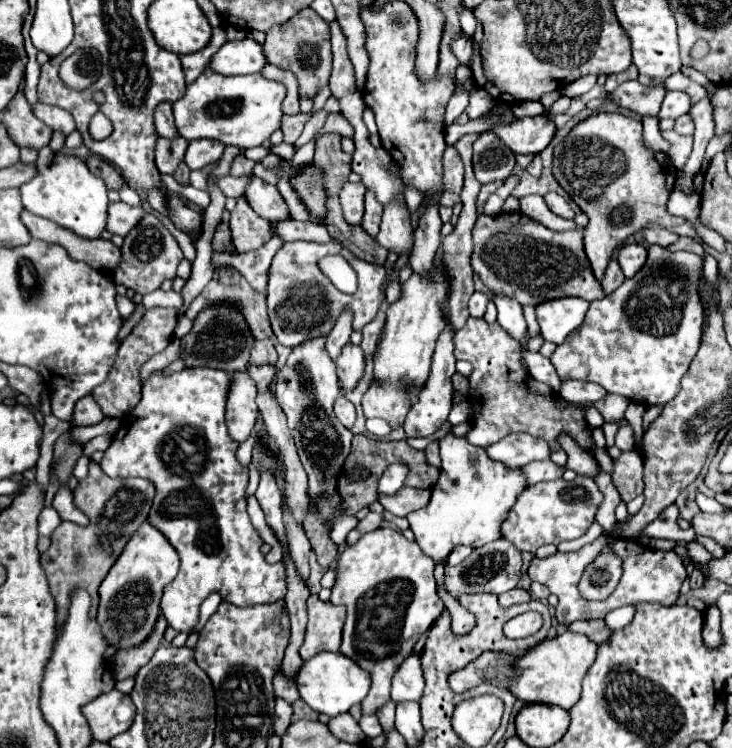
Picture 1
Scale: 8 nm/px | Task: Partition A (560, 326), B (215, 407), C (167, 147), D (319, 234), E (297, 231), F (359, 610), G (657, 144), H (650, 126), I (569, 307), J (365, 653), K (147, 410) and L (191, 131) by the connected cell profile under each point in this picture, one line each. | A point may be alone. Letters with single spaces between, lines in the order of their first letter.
A I
B K
C
D E
F J
G H
L

